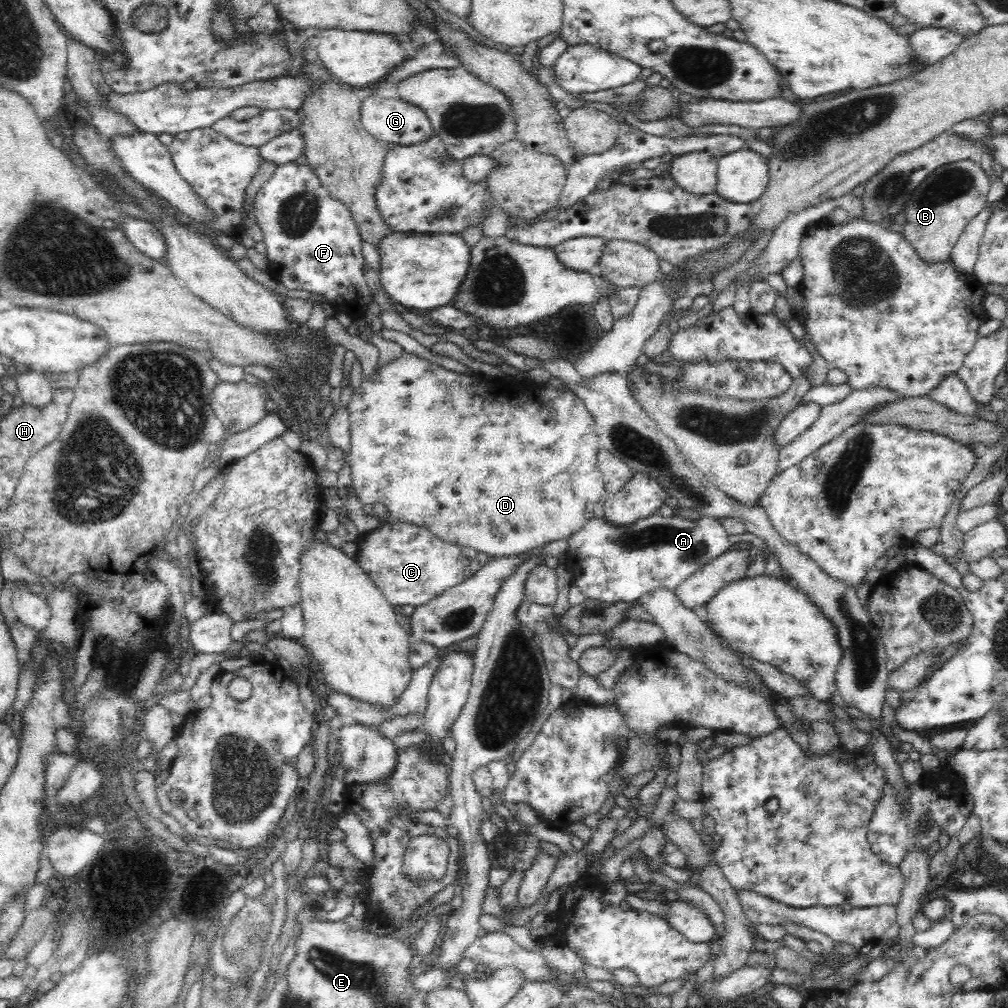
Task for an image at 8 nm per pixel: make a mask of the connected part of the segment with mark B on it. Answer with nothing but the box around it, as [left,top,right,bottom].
[900,159,990,264]

